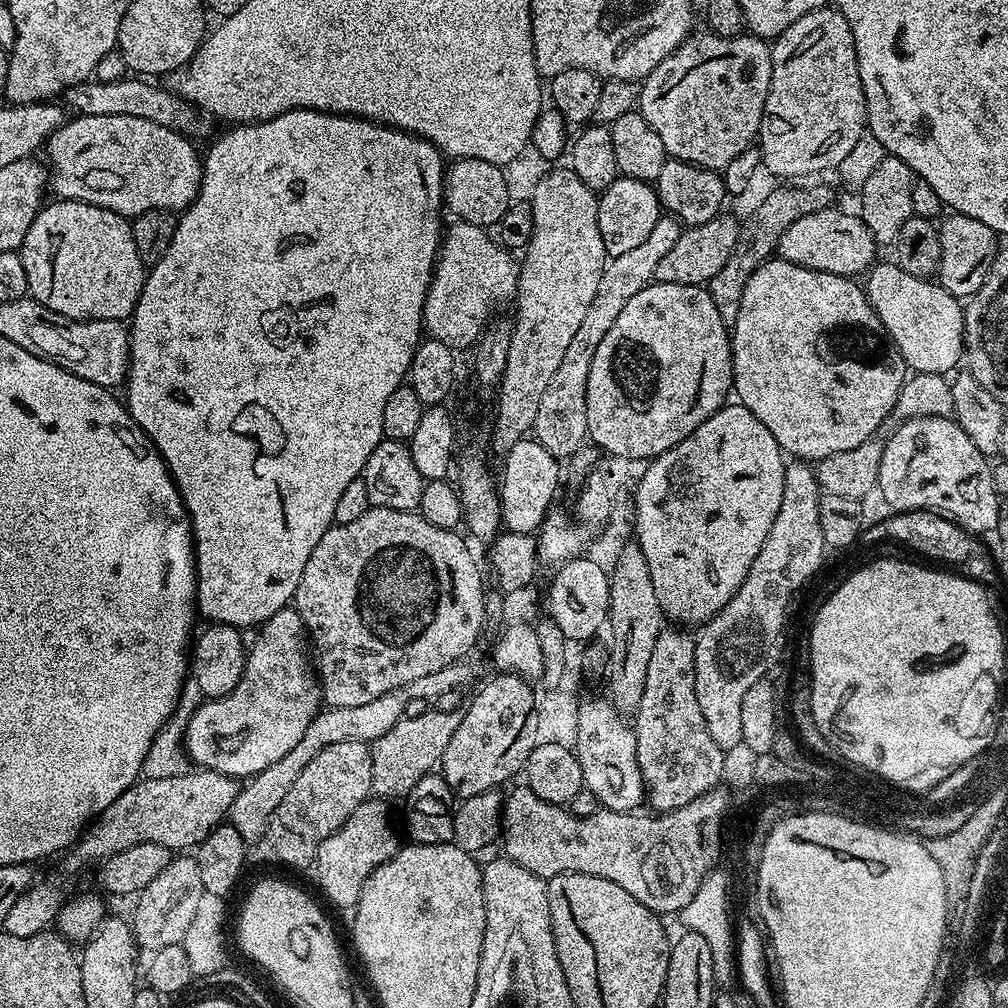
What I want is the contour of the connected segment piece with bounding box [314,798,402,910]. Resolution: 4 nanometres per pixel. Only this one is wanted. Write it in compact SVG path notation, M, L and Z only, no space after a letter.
M383 798L364 800L322 846L318 846L318 854L314 861L316 868L316 884L320 892L336 908L355 909L358 898L362 894L362 886L366 878L378 866L382 866L401 847L402 840L396 837L396 828L392 825L392 812L388 809L389 801Z

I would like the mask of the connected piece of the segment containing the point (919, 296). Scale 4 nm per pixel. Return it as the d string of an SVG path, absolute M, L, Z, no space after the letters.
M895 262L877 263L867 273L866 291L905 365L916 374L948 374L964 356L964 310L961 301L951 296L939 282L914 278Z

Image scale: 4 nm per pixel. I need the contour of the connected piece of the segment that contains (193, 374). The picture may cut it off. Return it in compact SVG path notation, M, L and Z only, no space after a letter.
M295 108L289 112L278 114L269 120L240 122L229 128L232 129L229 132L222 133L209 146L208 153L206 151L203 153L202 167L204 173L200 179L200 189L196 195L196 201L189 208L184 209L182 215L177 219L174 238L170 238L170 246L166 246L162 258L156 264L151 265L150 271L144 277L142 294L138 298L136 309L132 311L130 317L126 407L134 418L134 422L138 422L138 426L150 437L152 444L162 454L168 472L172 476L172 481L176 483L176 489L180 492L180 502L184 506L186 519L192 526L192 547L196 557L196 608L199 615L201 612L206 618L205 621L214 624L228 624L232 628L242 629L259 626L260 637L255 646L247 649L244 673L238 682L238 686L234 686L234 690L230 690L230 694L219 696L217 700L205 699L204 703L190 718L183 738L187 758L193 765L210 772L221 772L233 778L241 778L240 776L251 778L257 776L262 770L266 770L266 766L274 766L274 762L278 762L278 758L286 758L286 754L290 754L290 750L294 750L294 745L302 739L302 734L306 734L306 726L310 726L310 722L314 722L316 715L322 711L322 693L317 673L314 671L314 660L310 655L310 637L295 607L289 605L293 603L298 590L298 582L302 578L302 570L306 570L306 562L310 559L314 546L318 546L322 534L326 534L326 530L332 527L334 523L334 509L338 507L339 496L345 492L346 486L350 486L350 482L361 479L370 454L374 454L374 450L384 439L382 410L386 410L386 398L390 398L390 394L394 394L394 390L398 390L405 383L412 367L416 348L422 342L424 295L428 293L428 287L432 281L432 269L436 266L436 254L440 251L442 239L440 212L444 199L446 160L440 149L435 148L429 140L414 136L410 132L401 132L399 128L390 128L387 124L378 124L374 120L365 120L359 116L342 116L339 112L319 112L313 108Z

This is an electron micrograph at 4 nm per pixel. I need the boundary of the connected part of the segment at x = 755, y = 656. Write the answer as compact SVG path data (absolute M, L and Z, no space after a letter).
M792 462L784 470L784 489L782 490L782 506L778 510L778 518L774 518L774 526L770 526L770 534L758 554L754 558L754 566L750 566L750 574L746 574L746 582L730 598L719 614L699 629L700 636L696 641L696 677L694 690L698 694L698 710L702 710L702 718L706 718L706 730L710 730L710 738L718 742L725 750L740 748L742 738L742 698L746 690L754 686L754 682L765 679L768 659L780 640L780 631L784 628L784 615L788 612L788 603L792 595L815 574L824 560L826 545L822 538L822 522L820 521L820 483L816 480L813 465L808 462Z

